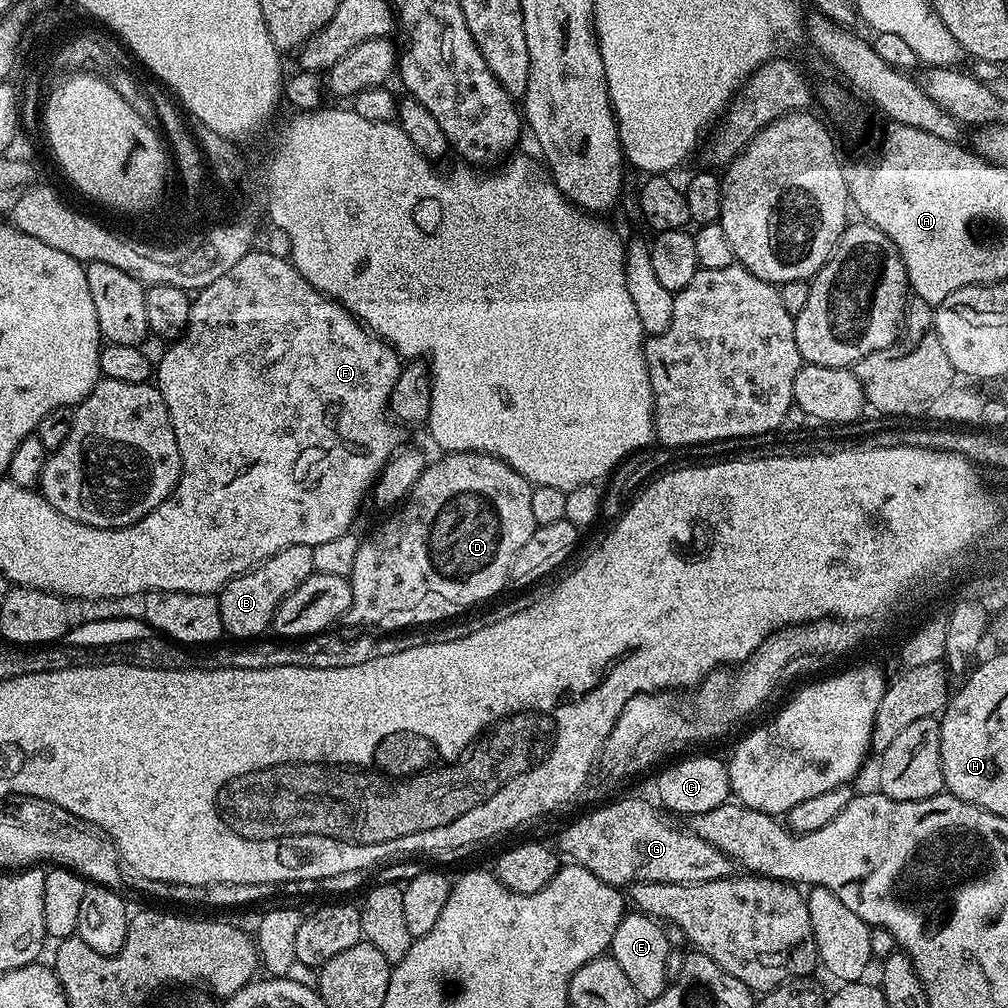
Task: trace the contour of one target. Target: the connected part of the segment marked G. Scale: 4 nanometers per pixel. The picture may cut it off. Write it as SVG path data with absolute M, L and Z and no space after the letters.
M616 800L607 804L577 815L571 821L573 824L560 832L559 851L564 851L571 863L590 870L594 878L607 884L631 886L701 884L733 875L734 861L729 856L722 854L718 846L710 846L710 842L695 836L687 827L675 828L668 824L669 817L655 803Z

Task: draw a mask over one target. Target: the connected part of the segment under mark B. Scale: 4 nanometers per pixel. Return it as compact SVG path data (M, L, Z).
M286 546L286 550L274 554L269 560L263 560L249 572L234 577L225 588L220 589L218 599L222 626L233 641L254 640L271 629L278 606L316 571L312 551L310 546Z

